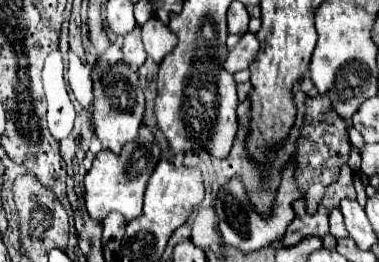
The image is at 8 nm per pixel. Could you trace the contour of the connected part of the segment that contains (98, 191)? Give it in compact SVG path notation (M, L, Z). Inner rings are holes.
M148 125L140 127L138 139L126 143L122 147L122 153L116 155L112 151L100 151L94 161L92 169L86 173L84 185L86 185L86 209L92 219L102 221L110 211L120 211L126 221L132 221L142 215L142 199L146 191L146 183L150 175L154 173L154 167L158 165L162 155L162 147L158 145L152 129Z

